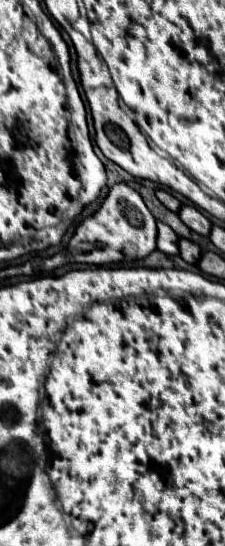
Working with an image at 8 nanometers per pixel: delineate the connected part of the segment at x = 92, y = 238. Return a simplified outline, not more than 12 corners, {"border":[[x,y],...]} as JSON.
{"border":[[125,183],[77,225],[73,263],[109,265],[153,253],[155,217]]}

